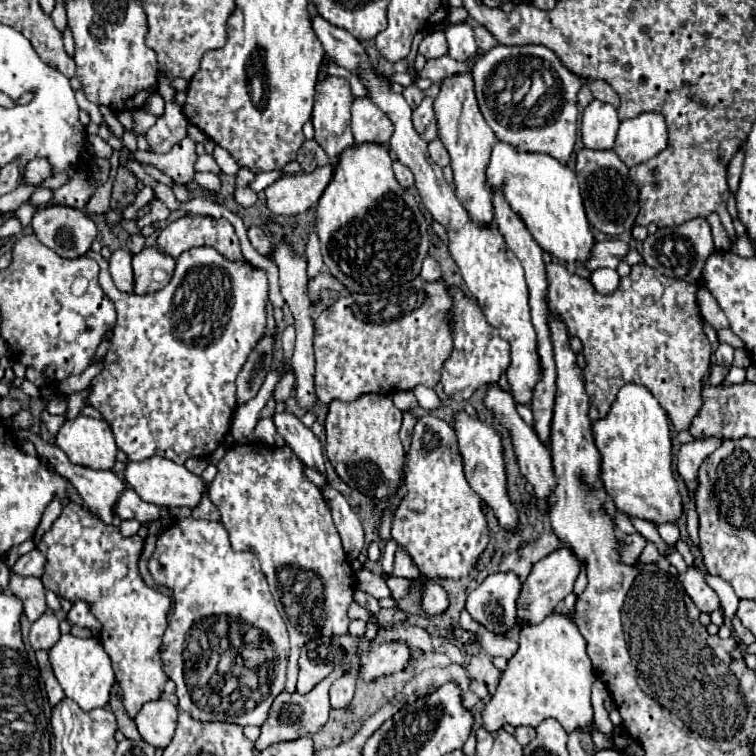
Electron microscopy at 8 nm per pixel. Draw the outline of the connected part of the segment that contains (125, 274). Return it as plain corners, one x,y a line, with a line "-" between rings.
116,249
110,257
110,275
120,291
132,293
132,255
126,249

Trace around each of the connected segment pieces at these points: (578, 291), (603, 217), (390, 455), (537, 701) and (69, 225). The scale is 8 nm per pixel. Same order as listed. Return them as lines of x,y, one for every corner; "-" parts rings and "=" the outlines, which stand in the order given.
550,263
546,267
548,271
548,305
550,311
560,317
560,321
566,325
568,335
576,335
582,341
582,353
586,357
586,367
582,369
586,393
590,397
590,409
588,415
592,421
604,419
610,413
612,403
616,401
618,389
626,383
644,385
660,403
660,407
666,411
670,423
676,431
688,429
694,413
698,413
702,399
702,377
710,371
710,357
712,357
712,345
704,335
704,319
698,305
698,283
694,281
680,281
670,279
658,273
656,269
650,269
646,263
632,265
630,275
620,279
620,285
610,295
600,295
594,285
586,277
578,277
570,273
564,265
=
584,147
576,155
576,175
580,181
584,209
594,229
598,229
604,235
614,237
634,227
636,217
640,213
638,187
630,179
628,167
618,159
614,151
594,151
594,149
=
390,395
358,397
358,401
334,401
326,415
326,457
336,469
338,477
358,489
374,503
396,495
404,481
406,469
406,451
400,441
400,423
402,411
394,407
=
552,611
542,623
522,623
520,649
508,661
496,693
482,709
482,729
494,733
504,725
536,727
548,717
560,721
568,733
578,725
588,727
592,721
590,689
594,679
596,675
586,655
586,641
566,613
=
38,207
32,217
34,235
64,259
78,259
90,251
96,239
94,221
72,207

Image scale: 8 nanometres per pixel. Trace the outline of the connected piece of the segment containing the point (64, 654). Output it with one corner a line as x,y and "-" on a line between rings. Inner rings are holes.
70,633
62,635
58,639
58,643
48,651
48,655
50,655
52,671
54,671
56,679
60,681
68,699
76,701
84,711
108,705
110,689
114,685
114,671
112,671
108,653
104,651
104,647
100,645
100,641
96,637
82,639
82,637
74,637

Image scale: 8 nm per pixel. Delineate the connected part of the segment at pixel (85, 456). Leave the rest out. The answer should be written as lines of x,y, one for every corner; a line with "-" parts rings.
86,415
66,419
56,435
56,445
74,465
90,469
112,469
118,451
106,421

